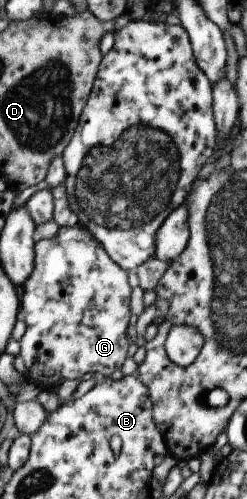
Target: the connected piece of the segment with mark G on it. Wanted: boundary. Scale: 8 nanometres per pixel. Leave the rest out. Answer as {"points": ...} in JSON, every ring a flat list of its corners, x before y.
{"points":[[80,224,59,227,54,238,37,239,32,272,19,292,20,319,26,324,26,331,19,341,19,355,26,366,22,376,26,382,35,384,40,391,52,392,64,380,74,380,94,372,110,377,114,370,123,367,130,343,126,332,130,330,132,288,128,285,127,276,128,272,119,267,98,240]]}

